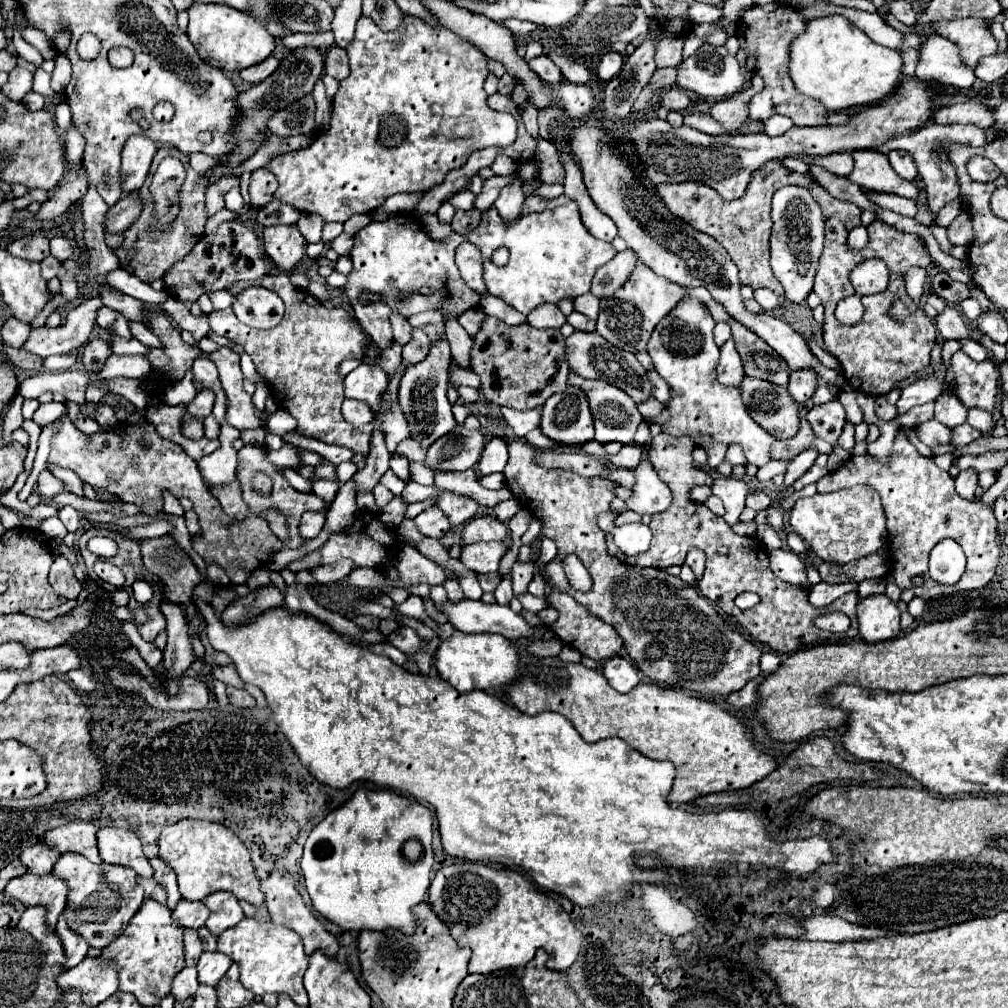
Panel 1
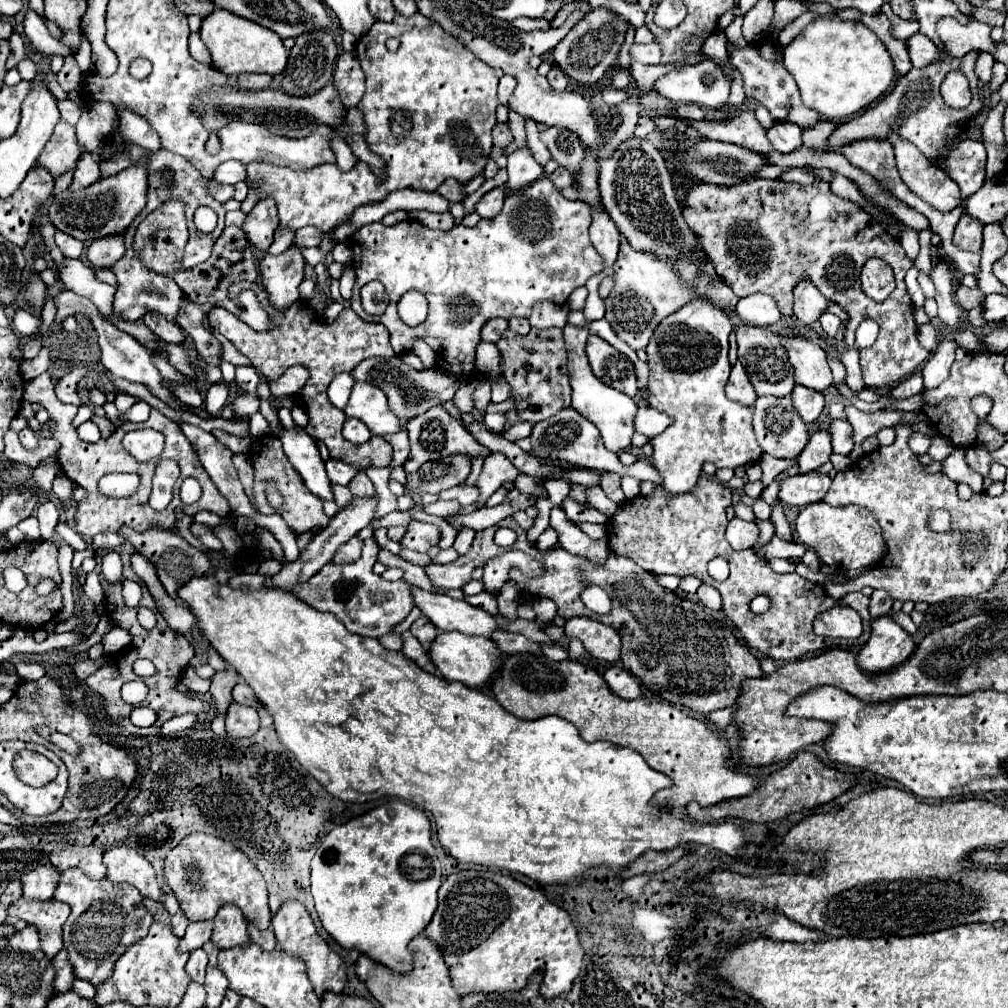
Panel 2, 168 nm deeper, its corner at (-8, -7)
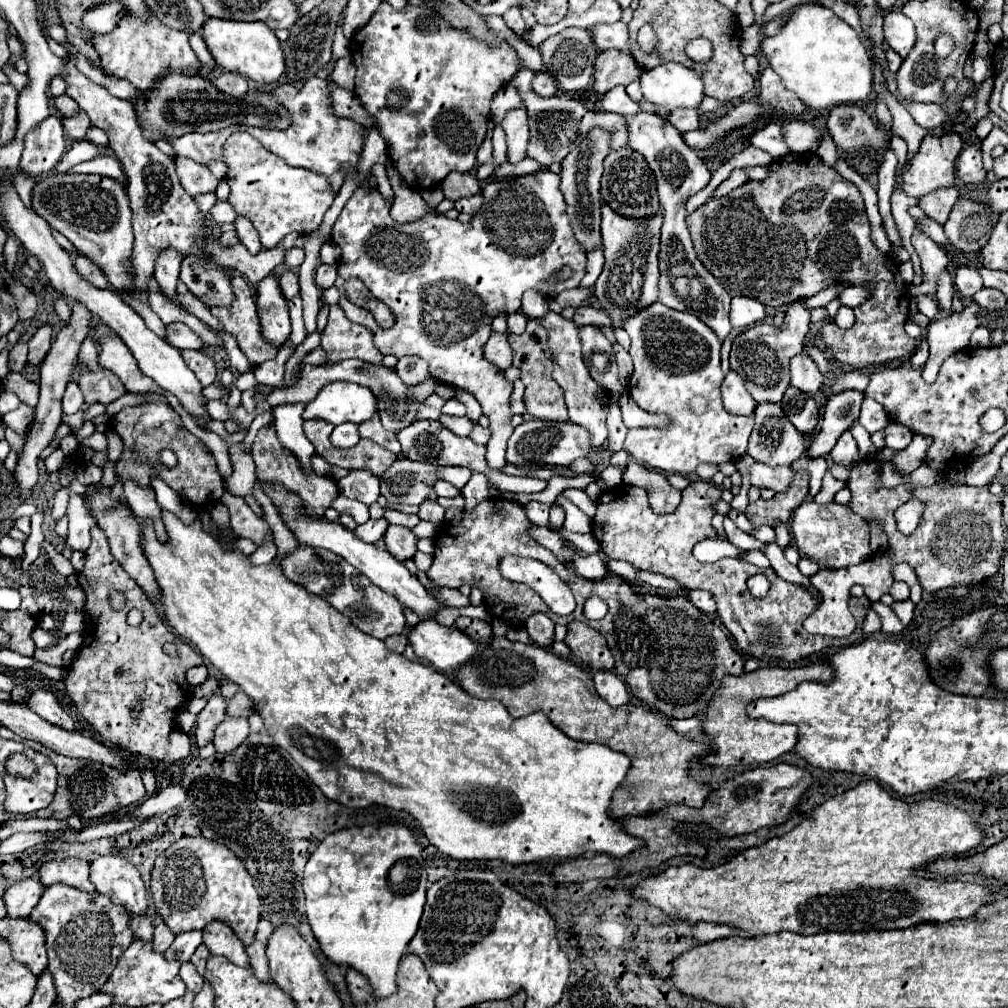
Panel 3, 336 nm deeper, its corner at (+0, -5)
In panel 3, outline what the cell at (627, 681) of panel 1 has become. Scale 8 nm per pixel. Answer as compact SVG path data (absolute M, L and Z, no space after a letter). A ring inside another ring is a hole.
M597 671L593 675L593 681L595 681L597 693L611 707L619 707L619 705L625 705L629 701L627 685L625 685L625 681L615 671Z

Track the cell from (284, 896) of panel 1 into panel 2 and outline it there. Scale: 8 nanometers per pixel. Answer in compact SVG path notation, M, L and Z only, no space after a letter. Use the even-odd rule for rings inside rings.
M287 901L285 905L281 905L281 909L273 915L271 925L273 925L279 949L285 951L285 953L289 953L289 955L293 955L293 957L299 957L305 963L305 967L307 967L305 971L307 971L309 981L311 981L311 985L313 985L313 989L315 989L315 993L317 993L319 999L323 999L323 995L327 991L331 991L331 993L343 993L345 983L347 983L345 963L317 935L317 929L315 929L315 925L313 925L307 909L299 901Z

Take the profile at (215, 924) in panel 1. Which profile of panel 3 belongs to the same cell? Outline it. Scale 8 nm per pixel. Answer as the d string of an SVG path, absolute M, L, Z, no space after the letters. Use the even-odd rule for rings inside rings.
M211 921L203 929L203 943L211 951L211 955L223 955L239 967L249 965L243 943L237 939L233 929L223 921Z

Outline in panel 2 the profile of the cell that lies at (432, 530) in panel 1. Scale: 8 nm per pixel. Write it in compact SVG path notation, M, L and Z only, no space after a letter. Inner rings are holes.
M411 521L401 539L401 545L405 545L411 551L425 553L429 547L437 545L437 541L439 541L439 529L435 525Z

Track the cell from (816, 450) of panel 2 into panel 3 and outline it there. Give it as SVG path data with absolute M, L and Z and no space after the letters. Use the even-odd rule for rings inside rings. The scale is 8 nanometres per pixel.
M843 391L829 399L823 415L823 423L819 433L813 437L807 453L809 457L825 457L833 445L837 443L837 437L847 431L853 421L859 417L863 393L859 391Z

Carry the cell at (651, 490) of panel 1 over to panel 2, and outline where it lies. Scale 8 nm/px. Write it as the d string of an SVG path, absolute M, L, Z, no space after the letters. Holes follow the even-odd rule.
M695 299L685 307L667 315L659 327L653 331L647 345L647 365L649 365L649 405L657 411L671 413L675 423L663 433L649 439L653 445L653 465L665 479L665 489L669 493L691 491L701 475L703 463L715 463L717 467L735 469L739 465L757 463L763 455L753 433L753 409L737 405L725 397L725 385L729 379L729 333L733 331L731 321L719 309L713 309L707 301Z

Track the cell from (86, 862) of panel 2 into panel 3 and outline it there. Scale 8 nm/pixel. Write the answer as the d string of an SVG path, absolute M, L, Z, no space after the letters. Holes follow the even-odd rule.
M67 857L67 859L53 859L47 861L39 867L39 879L43 885L53 885L53 883L65 883L77 889L93 891L93 883L89 881L89 863L77 857Z

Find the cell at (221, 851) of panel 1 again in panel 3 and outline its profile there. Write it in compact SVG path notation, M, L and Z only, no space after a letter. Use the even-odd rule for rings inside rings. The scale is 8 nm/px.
M181 837L161 857L155 859L151 875L151 893L155 907L173 933L203 929L209 921L225 921L235 935L249 945L255 941L255 929L261 915L259 893L243 861L225 845L205 837Z

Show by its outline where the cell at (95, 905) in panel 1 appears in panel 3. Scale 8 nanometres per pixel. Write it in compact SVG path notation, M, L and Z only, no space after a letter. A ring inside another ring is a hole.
M65 883L45 889L41 901L31 911L31 919L45 931L49 971L53 973L57 999L65 999L67 1007L71 1007L69 999L97 993L115 969L121 953L135 939L133 931L129 931L131 917L125 907L115 905L99 891L77 891L75 887L65 887Z

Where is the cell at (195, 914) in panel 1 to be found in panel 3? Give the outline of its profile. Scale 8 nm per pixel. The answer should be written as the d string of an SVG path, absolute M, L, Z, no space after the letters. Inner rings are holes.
M185 931L181 935L175 935L175 941L173 945L169 947L169 951L165 951L165 959L171 959L171 961L187 961L195 949L203 943L201 939L201 931Z

